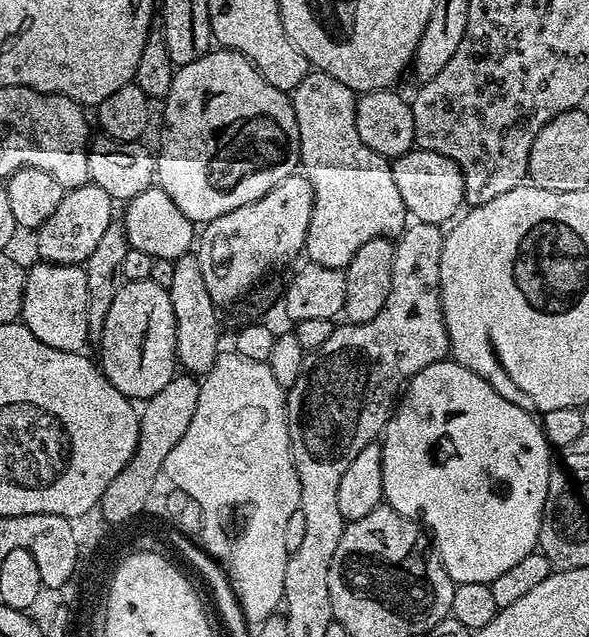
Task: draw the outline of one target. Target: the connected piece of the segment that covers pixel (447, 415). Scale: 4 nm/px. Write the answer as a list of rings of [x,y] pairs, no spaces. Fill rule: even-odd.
[[[451,358],[434,362],[426,366],[426,370],[418,370],[418,374],[414,374],[414,378],[408,381],[392,415],[388,417],[388,424],[382,433],[380,449],[382,450],[384,500],[391,508],[398,510],[398,514],[422,522],[434,541],[436,553],[440,556],[444,569],[456,584],[466,582],[491,584],[494,578],[498,578],[498,574],[510,570],[510,566],[515,566],[521,558],[526,558],[526,554],[530,554],[537,547],[544,503],[548,493],[548,479],[554,463],[553,453],[542,434],[539,419],[522,406],[514,406],[514,402],[506,402],[506,398],[502,398],[502,394],[498,394],[498,390],[494,390],[494,386],[490,386],[486,378],[478,378],[474,370],[466,370],[466,366]]]

